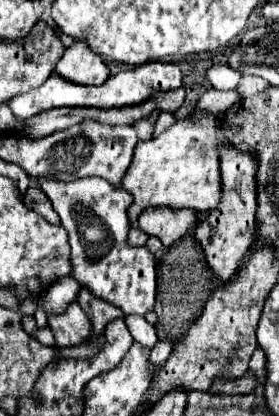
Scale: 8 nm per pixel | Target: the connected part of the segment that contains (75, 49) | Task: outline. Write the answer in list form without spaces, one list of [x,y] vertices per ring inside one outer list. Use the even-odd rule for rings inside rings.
[[[84,40],[66,46],[62,58],[56,64],[56,72],[62,74],[62,78],[92,86],[106,82],[106,78],[110,76],[108,64],[98,54],[94,54]]]

